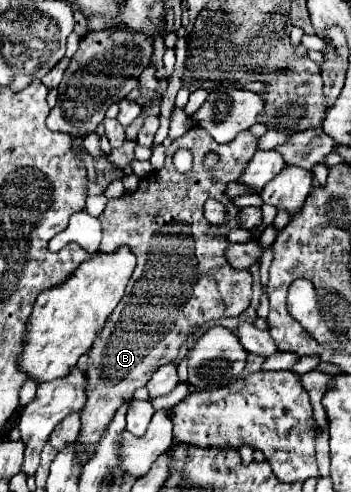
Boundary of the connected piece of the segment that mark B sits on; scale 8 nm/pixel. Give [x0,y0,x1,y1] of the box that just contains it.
[77,127,257,467]

